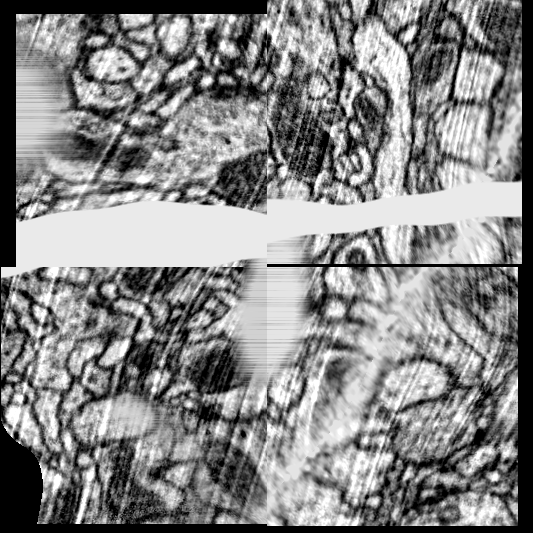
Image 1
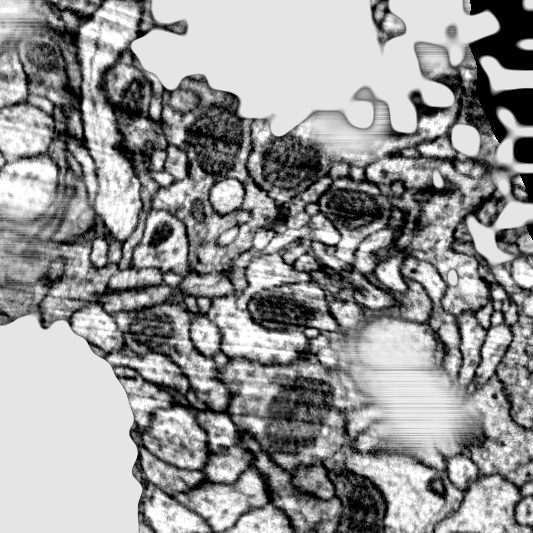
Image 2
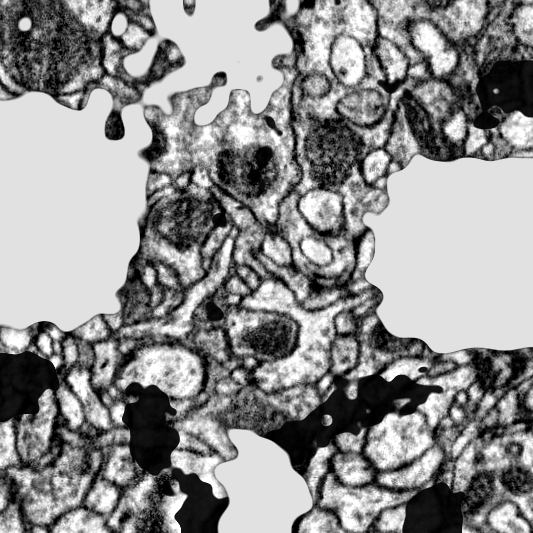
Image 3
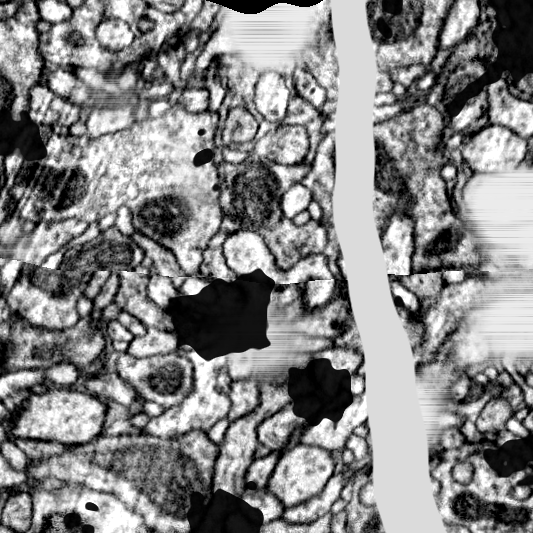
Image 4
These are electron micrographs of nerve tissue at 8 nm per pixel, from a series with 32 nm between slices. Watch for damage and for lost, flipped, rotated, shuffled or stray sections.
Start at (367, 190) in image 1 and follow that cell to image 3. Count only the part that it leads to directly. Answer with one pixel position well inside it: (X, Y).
(415, 142)

